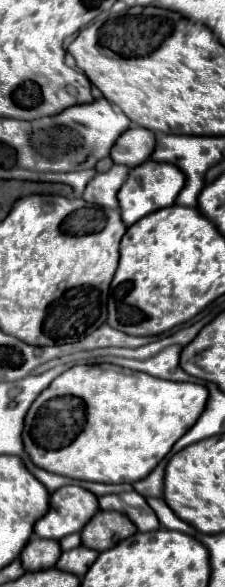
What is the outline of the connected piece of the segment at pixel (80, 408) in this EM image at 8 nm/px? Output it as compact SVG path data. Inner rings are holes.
M115 364L73 366L31 404L23 444L31 460L49 472L75 480L123 484L143 480L199 420L207 388L161 380Z

